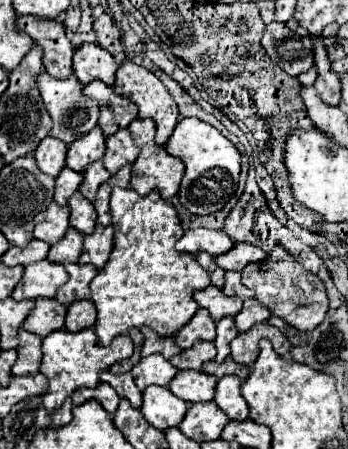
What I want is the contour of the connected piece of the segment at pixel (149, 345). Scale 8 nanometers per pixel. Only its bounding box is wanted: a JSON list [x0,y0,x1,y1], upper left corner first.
[142,326,180,360]

